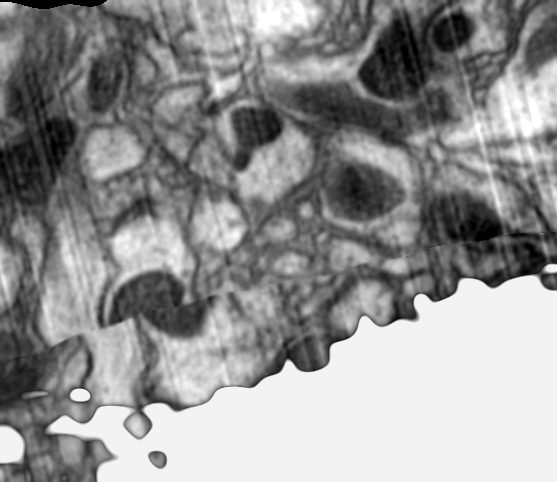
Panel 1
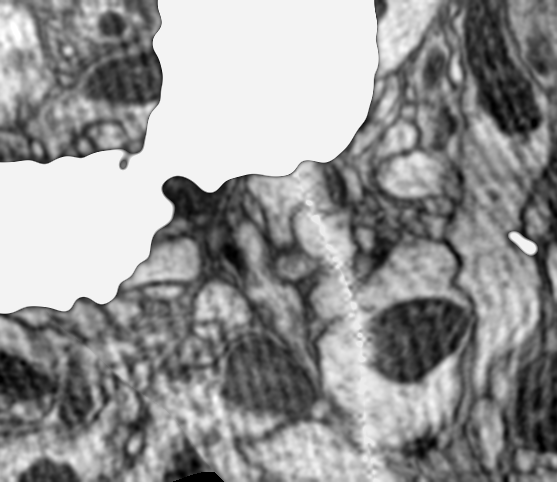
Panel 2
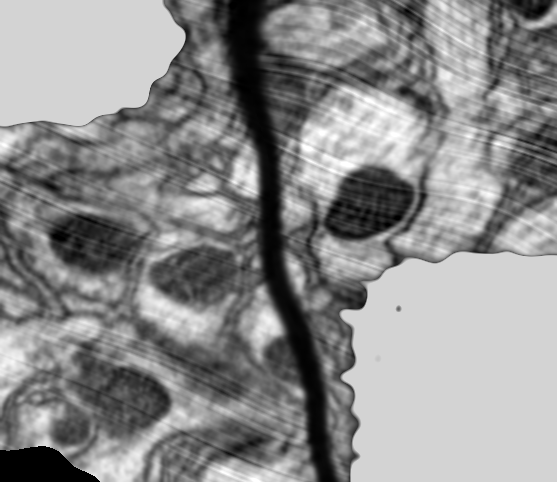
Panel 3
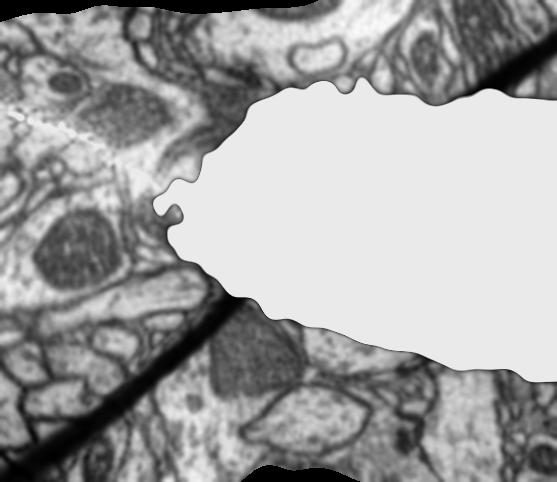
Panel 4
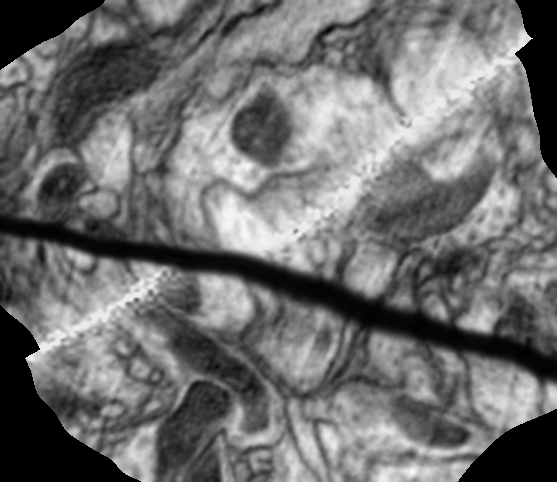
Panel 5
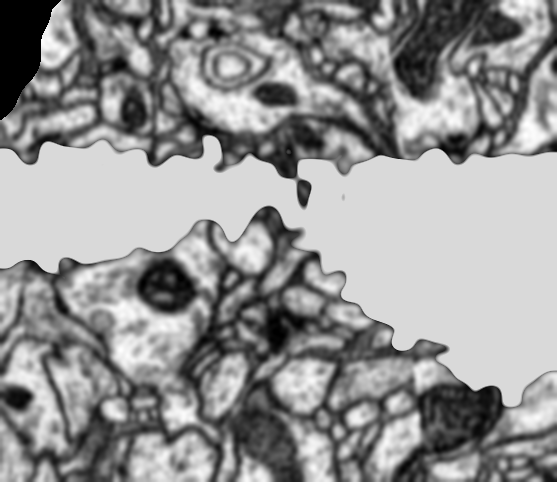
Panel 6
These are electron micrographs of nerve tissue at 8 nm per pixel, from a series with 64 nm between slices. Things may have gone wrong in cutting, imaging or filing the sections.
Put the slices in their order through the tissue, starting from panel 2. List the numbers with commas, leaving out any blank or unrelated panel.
2, 4, 3, 1, 5, 6

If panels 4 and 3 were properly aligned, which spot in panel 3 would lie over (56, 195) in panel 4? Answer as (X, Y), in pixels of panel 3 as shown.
(64, 294)

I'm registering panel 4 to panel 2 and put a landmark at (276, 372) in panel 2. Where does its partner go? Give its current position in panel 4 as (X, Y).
(262, 345)

